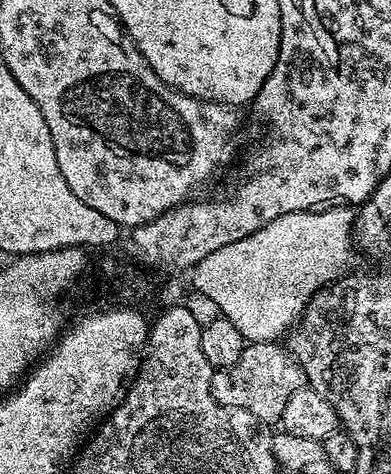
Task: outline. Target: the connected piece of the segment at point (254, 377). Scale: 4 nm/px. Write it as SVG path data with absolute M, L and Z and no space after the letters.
M261 341L248 343L242 357L238 357L234 365L213 370L210 393L218 405L246 409L246 413L250 413L257 424L276 425L282 417L282 409L286 409L286 401L290 401L290 397L294 397L294 393L298 393L298 389L305 385L302 369L289 352L279 342Z

